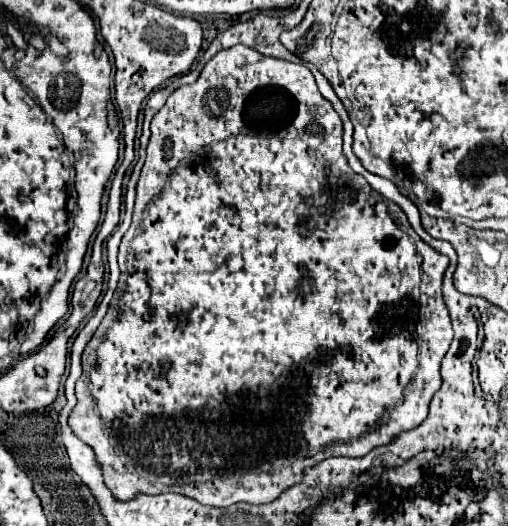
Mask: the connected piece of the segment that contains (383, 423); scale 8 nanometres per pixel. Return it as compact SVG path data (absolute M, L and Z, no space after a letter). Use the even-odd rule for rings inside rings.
M235 45L219 51L203 67L199 79L193 85L177 87L167 99L167 103L161 107L161 111L155 113L151 121L147 161L143 165L141 179L137 183L133 223L121 243L121 251L125 251L131 241L131 251L127 251L127 255L119 255L121 279L111 299L113 303L105 319L101 321L99 329L87 343L87 347L95 347L95 367L87 371L87 391L91 391L91 399L95 399L95 411L99 411L99 417L103 415L103 431L107 431L107 439L115 439L119 447L123 447L123 455L127 455L131 463L139 463L139 467L143 467L143 479L139 479L139 475L135 475L135 471L131 471L127 463L119 463L119 459L99 459L99 465L103 467L105 485L119 501L133 499L139 493L181 493L185 497L199 501L201 505L211 505L211 507L229 507L239 501L255 505L269 503L277 499L287 487L301 483L307 465L309 467L317 465L319 461L325 461L327 457L333 455L363 457L375 447L395 441L399 433L415 429L421 421L425 421L429 411L429 401L435 395L435 391L441 387L439 363L453 339L451 317L445 309L443 291L441 291L441 279L449 259L439 253L439 273L429 273L429 275L425 273L423 291L421 291L421 263L423 263L421 255L427 243L413 230L398 205L383 199L381 195L375 195L375 191L367 187L367 181L361 175L355 175L355 171L351 171L347 159L343 161L341 145L343 145L341 119L331 107L331 103L327 103L327 99L319 95L311 71L305 65L295 65L285 59L267 57L247 45ZM283 395L287 395L287 401L279 403L279 409L283 405L285 413L283 411L277 413L273 399L279 399Z

